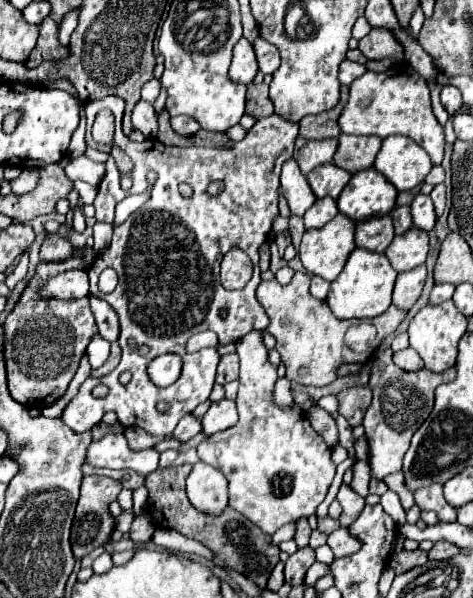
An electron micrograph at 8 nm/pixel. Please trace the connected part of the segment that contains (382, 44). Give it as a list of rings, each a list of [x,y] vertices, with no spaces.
[[[373,28],[363,40],[359,40],[359,50],[369,60],[403,60],[403,46],[395,40],[395,36],[383,28]]]

